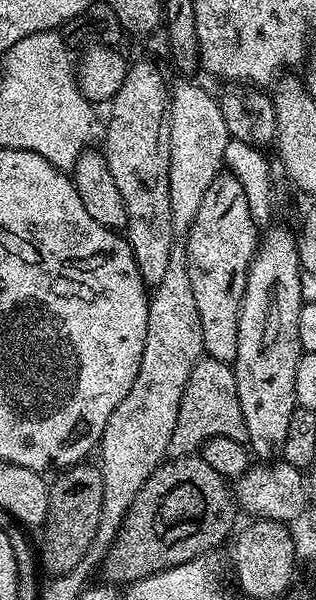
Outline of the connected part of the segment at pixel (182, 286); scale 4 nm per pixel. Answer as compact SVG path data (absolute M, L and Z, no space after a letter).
M177 78L172 81L169 91L171 94L170 114L168 116L168 136L170 138L170 217L173 221L175 242L170 247L168 269L161 278L161 282L154 285L147 307L147 326L145 350L142 351L141 366L138 367L137 378L133 386L125 394L125 398L118 403L109 416L102 438L99 443L102 470L102 510L98 518L97 531L90 543L89 550L85 552L86 560L91 560L99 566L111 552L116 534L127 515L128 507L139 492L144 482L155 472L159 464L168 455L169 438L172 437L173 427L177 422L177 410L180 408L181 396L185 386L188 385L189 374L193 366L202 359L203 335L201 334L201 318L197 311L197 302L194 301L193 288L189 284L188 252L186 238L200 209L201 200L205 191L209 190L215 178L224 167L224 150L230 142L228 127L216 97L212 97L203 87L195 84L189 78Z

